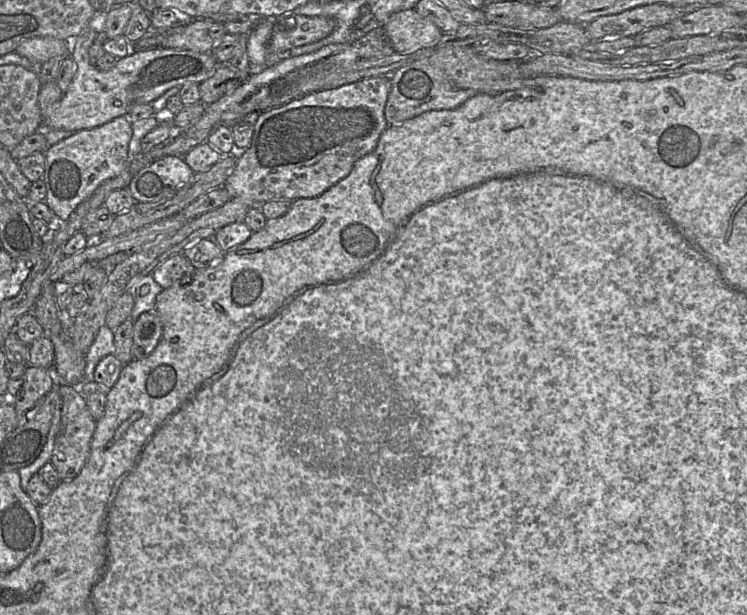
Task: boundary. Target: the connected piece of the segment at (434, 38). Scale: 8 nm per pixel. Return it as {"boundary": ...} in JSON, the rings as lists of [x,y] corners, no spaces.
{"boundary":[[[415,9],[393,13],[382,27],[398,53],[430,49],[443,41],[443,32]]]}

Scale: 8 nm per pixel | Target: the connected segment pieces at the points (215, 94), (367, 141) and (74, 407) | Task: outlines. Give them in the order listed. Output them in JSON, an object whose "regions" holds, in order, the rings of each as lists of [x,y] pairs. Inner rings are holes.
{"regions":[[[[229,63],[218,64],[215,73],[199,84],[200,102],[212,104],[238,84],[238,70]]],[[[373,76],[320,90],[254,115],[252,141],[223,187],[231,199],[243,199],[252,205],[319,196],[346,177],[354,164],[376,147],[388,126],[384,109],[389,90],[389,76]]],[[[62,384],[56,387],[62,399],[61,428],[55,440],[51,462],[57,470],[60,480],[67,482],[75,479],[88,461],[97,422],[92,417],[78,386]]]]}

